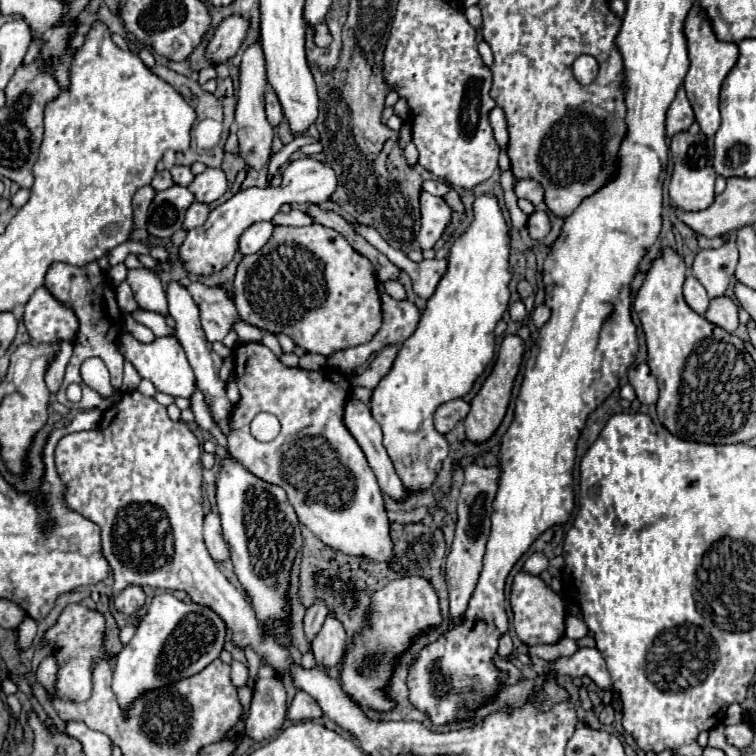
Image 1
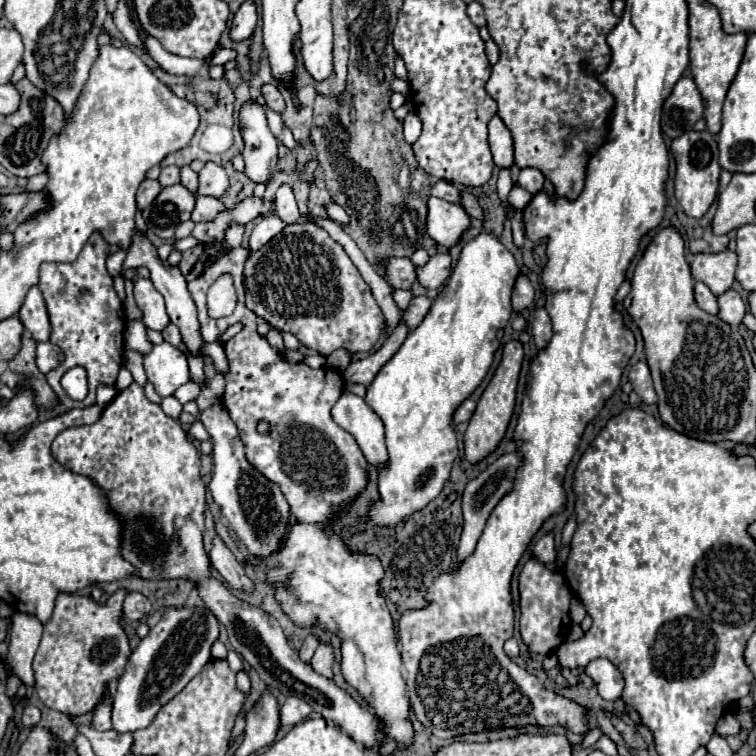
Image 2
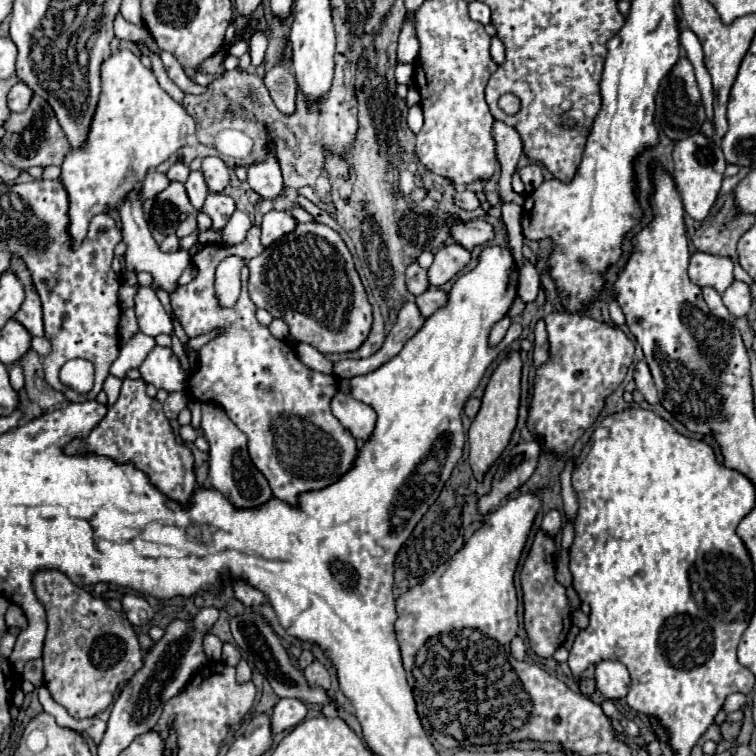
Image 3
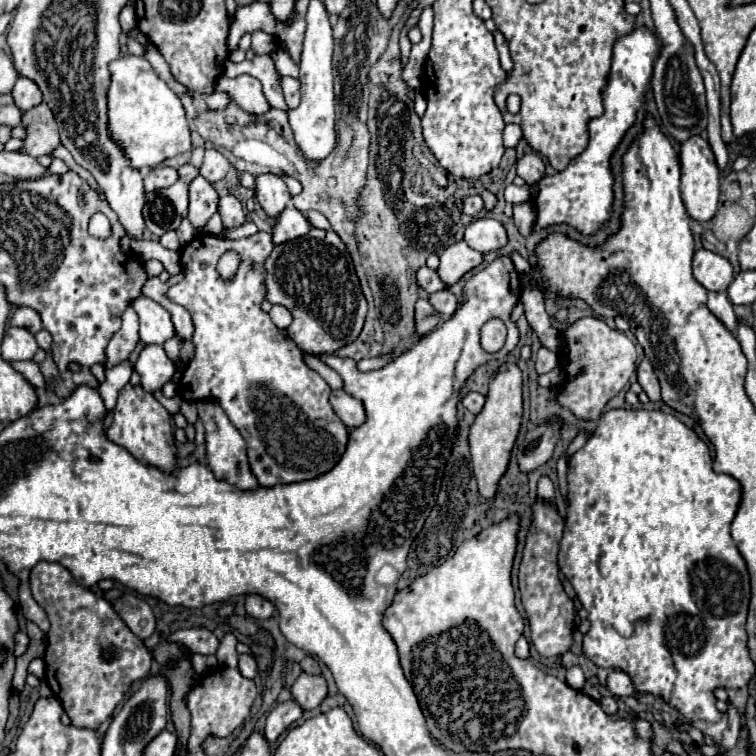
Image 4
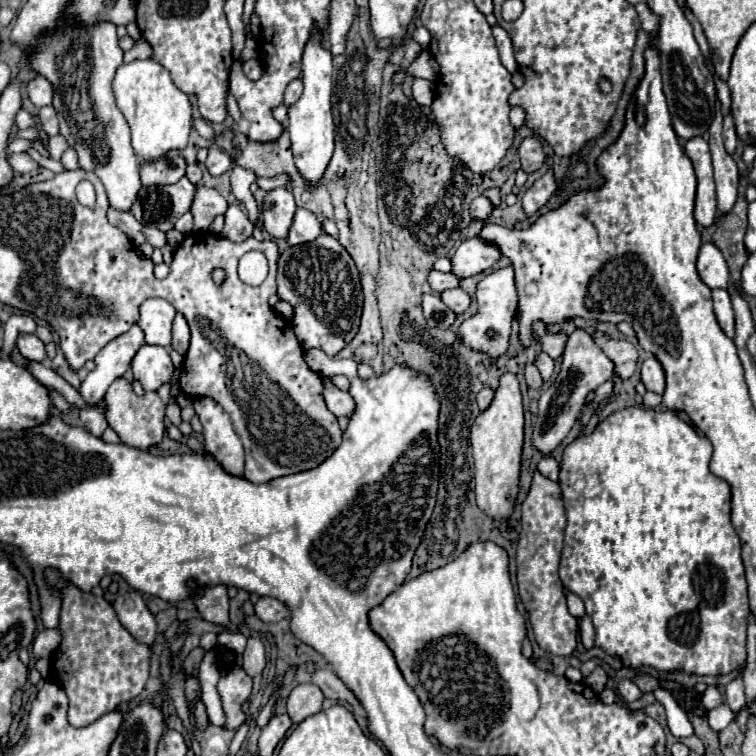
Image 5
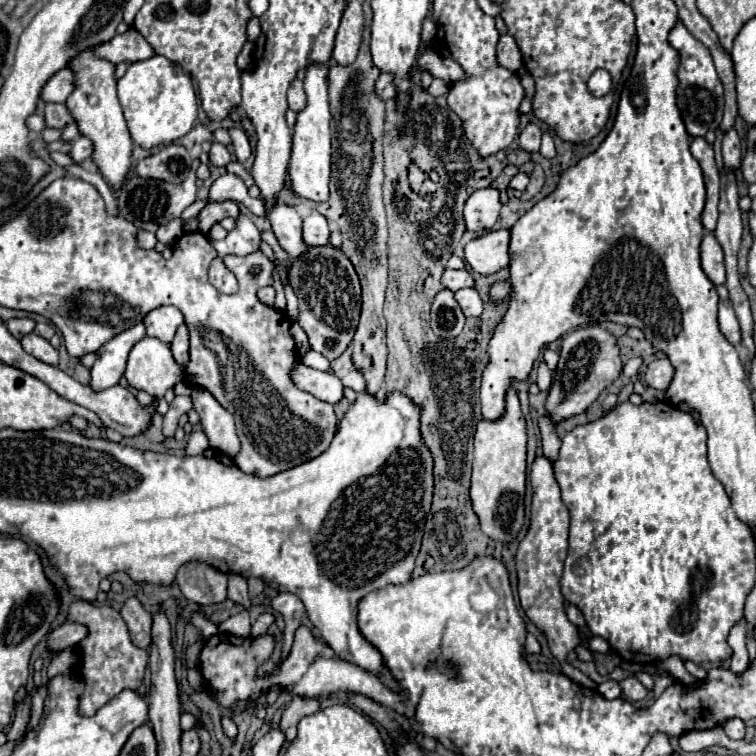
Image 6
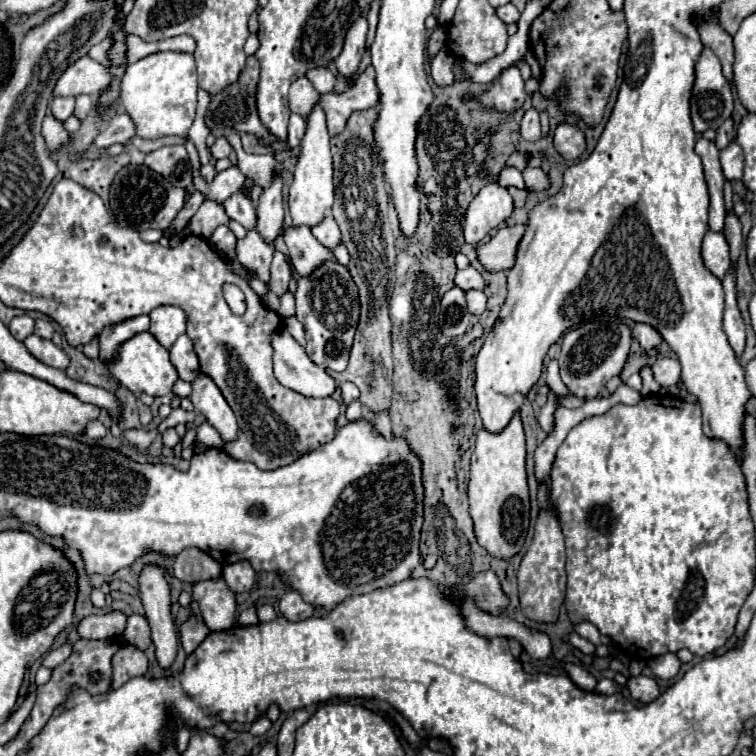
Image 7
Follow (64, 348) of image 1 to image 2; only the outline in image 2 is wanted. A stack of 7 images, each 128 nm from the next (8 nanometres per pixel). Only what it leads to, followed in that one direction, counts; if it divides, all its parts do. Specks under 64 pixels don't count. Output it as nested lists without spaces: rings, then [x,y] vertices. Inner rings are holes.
[[[52,342],[36,344],[36,364],[42,374],[56,368],[56,364],[60,364],[60,360],[64,360],[64,356],[62,356],[60,348],[56,348],[56,344],[52,344]]]

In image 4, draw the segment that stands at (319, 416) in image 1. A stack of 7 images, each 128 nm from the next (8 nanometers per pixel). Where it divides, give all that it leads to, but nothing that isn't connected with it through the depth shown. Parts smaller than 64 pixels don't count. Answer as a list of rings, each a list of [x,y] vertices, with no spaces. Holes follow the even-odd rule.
[[[258,232],[240,240],[224,240],[220,236],[200,234],[180,252],[180,272],[184,274],[182,282],[166,290],[166,296],[172,302],[184,306],[194,322],[192,342],[196,352],[184,368],[178,392],[188,402],[204,400],[206,396],[218,400],[230,422],[246,440],[248,462],[260,486],[276,486],[280,482],[290,484],[316,478],[328,472],[336,460],[340,460],[348,442],[348,430],[328,402],[330,386],[318,372],[306,366],[302,352],[296,348],[288,332],[274,326],[270,316],[260,308],[262,300],[266,298],[264,260],[270,256],[272,248],[274,242],[268,232]],[[230,250],[240,254],[240,266],[234,278],[224,280],[218,274],[216,264],[218,258]]]

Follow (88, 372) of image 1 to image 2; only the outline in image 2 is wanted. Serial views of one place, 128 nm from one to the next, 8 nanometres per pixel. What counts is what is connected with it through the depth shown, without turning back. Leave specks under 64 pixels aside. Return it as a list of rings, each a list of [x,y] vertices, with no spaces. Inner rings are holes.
[[[100,386],[98,392],[96,392],[96,396],[98,396],[98,402],[96,402],[96,404],[98,404],[100,408],[104,408],[104,406],[116,396],[116,388],[114,388],[114,386]]]

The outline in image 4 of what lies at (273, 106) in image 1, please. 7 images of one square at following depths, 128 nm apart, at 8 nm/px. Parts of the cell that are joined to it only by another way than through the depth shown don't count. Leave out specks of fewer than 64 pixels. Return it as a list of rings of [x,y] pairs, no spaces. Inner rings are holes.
[[[282,76],[282,90],[284,90],[286,104],[290,108],[296,108],[300,104],[300,80],[290,78],[290,76]]]

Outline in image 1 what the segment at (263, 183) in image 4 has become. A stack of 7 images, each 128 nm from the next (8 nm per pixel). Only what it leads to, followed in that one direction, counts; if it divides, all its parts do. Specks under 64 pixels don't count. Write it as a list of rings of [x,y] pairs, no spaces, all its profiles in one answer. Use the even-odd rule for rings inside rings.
[[[252,44],[242,58],[240,64],[240,88],[238,88],[238,106],[236,106],[236,124],[238,124],[238,142],[240,142],[240,154],[246,160],[246,164],[254,170],[260,170],[268,164],[272,156],[272,138],[274,138],[274,126],[266,120],[264,114],[264,92],[266,92],[266,66],[264,66],[264,54],[260,44]]]

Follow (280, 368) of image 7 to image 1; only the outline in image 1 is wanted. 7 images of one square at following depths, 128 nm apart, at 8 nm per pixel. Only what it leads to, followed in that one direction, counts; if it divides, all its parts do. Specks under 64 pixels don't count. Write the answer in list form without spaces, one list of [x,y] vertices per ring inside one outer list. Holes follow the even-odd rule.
[[[350,396],[344,406],[344,426],[360,444],[370,468],[378,478],[382,492],[392,496],[394,500],[404,500],[408,494],[404,492],[404,486],[396,476],[392,460],[386,448],[382,446],[382,430],[380,430],[380,424],[372,418],[370,406]]]

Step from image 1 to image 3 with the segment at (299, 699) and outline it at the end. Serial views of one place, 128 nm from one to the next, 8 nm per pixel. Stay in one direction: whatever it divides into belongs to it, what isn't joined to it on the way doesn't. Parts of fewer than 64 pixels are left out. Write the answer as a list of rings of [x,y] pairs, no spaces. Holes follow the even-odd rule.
[[[282,698],[274,706],[274,712],[270,716],[270,720],[272,720],[272,734],[284,732],[288,728],[294,728],[296,724],[300,724],[306,718],[306,712],[308,712],[308,708],[304,706],[302,700]]]

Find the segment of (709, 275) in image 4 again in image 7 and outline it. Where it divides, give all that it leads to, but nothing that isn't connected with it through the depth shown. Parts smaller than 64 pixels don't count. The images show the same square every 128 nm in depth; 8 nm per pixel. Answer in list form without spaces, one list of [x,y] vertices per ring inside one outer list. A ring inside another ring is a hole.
[[[708,230],[702,242],[702,260],[706,264],[706,268],[716,276],[716,278],[724,278],[728,266],[730,266],[730,246],[724,238],[724,234],[712,232]]]

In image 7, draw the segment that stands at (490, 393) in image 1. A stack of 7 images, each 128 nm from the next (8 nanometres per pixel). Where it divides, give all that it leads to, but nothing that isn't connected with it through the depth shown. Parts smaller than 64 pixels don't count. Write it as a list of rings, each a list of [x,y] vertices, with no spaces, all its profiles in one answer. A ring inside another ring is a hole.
[[[520,414],[500,434],[490,434],[480,430],[476,434],[476,450],[470,464],[470,516],[474,520],[474,532],[478,544],[494,558],[510,560],[516,556],[526,540],[526,530],[530,526],[530,502],[526,484],[526,444]]]

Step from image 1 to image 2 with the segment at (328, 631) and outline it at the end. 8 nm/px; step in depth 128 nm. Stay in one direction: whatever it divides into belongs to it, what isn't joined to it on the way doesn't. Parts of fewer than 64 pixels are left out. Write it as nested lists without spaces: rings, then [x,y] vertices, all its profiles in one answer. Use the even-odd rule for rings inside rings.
[[[320,644],[314,658],[310,660],[310,666],[314,668],[314,672],[318,672],[320,676],[332,678],[332,664],[334,664],[334,654],[332,648],[326,644]]]

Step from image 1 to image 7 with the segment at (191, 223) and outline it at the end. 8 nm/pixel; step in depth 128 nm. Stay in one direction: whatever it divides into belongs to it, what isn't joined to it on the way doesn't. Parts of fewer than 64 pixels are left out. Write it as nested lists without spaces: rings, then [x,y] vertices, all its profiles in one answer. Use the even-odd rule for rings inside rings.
[[[250,230],[244,240],[238,240],[236,246],[236,258],[238,262],[248,268],[258,280],[270,286],[270,262],[272,262],[274,248],[270,244],[264,244],[262,236],[256,230]]]

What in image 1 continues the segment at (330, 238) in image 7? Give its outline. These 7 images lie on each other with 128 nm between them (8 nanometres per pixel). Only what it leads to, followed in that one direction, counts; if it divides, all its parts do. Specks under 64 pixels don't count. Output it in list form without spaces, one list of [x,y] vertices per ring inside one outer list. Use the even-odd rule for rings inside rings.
[[[256,222],[240,236],[240,252],[242,254],[256,254],[272,236],[274,224],[272,222]]]

